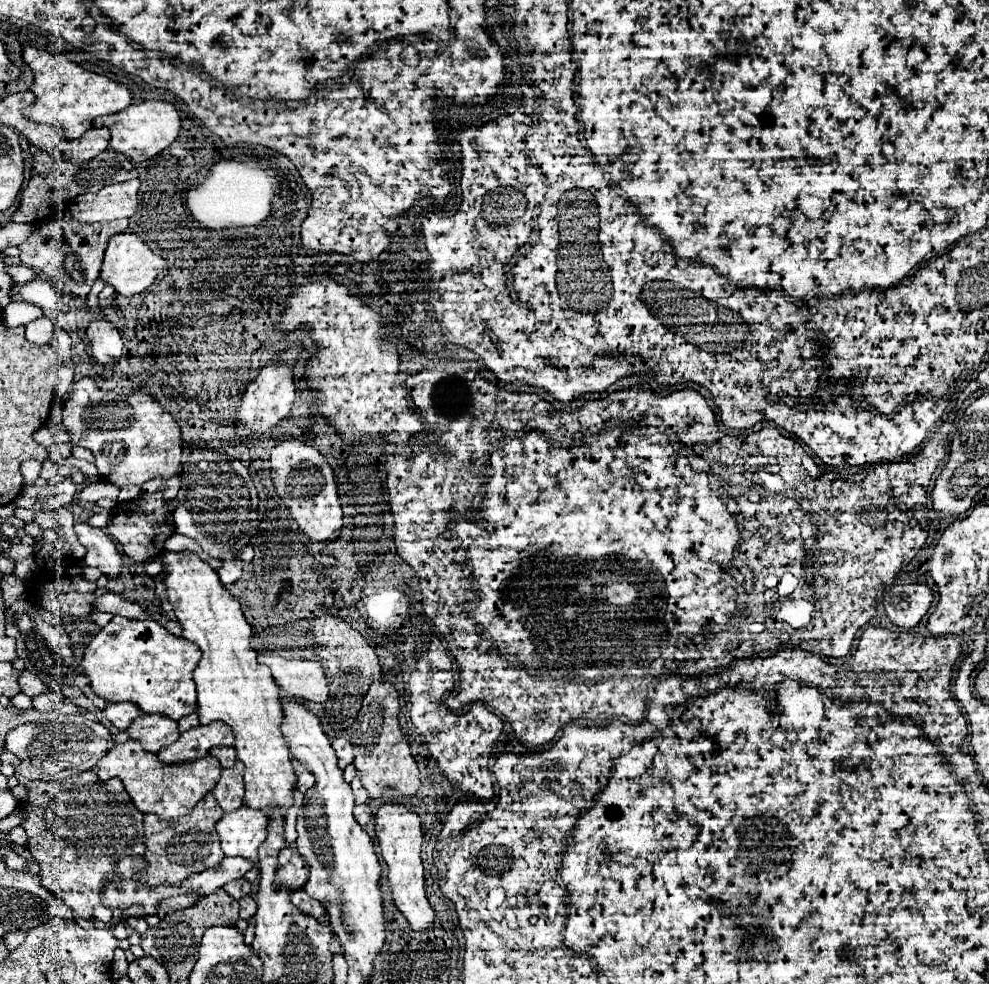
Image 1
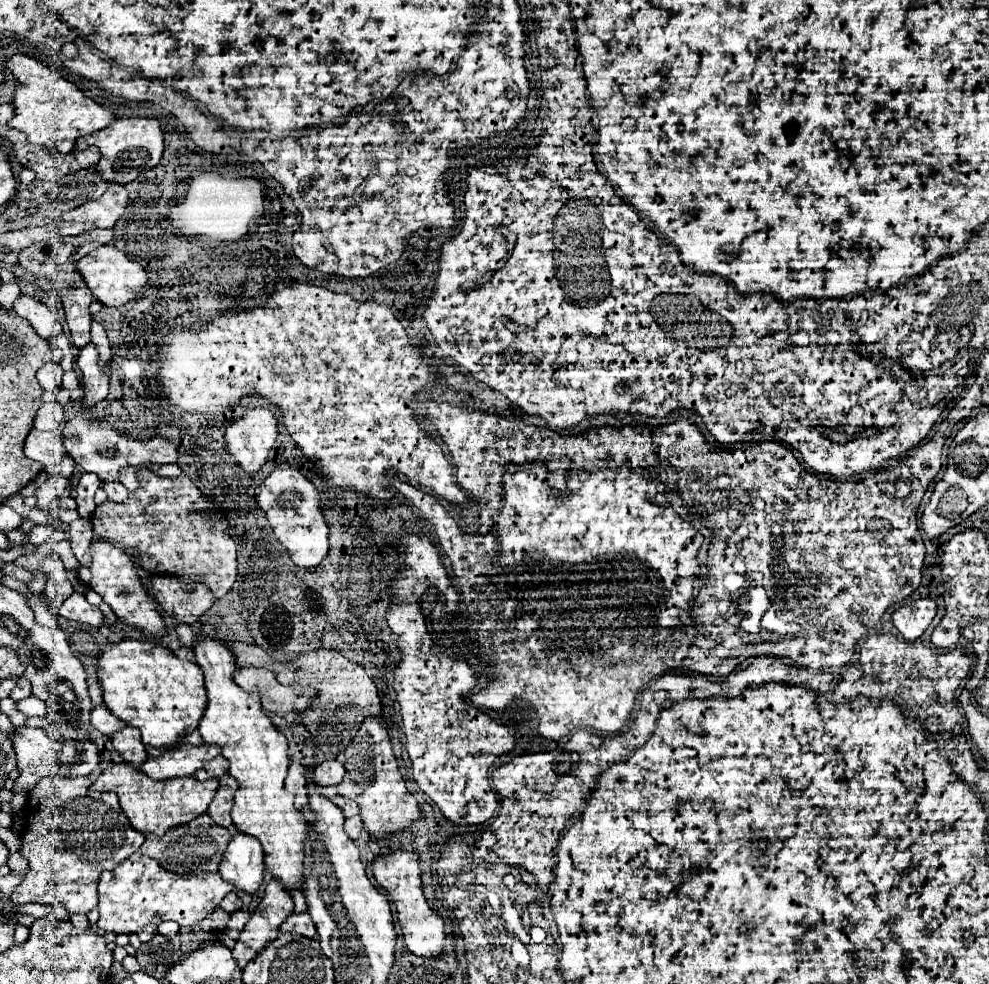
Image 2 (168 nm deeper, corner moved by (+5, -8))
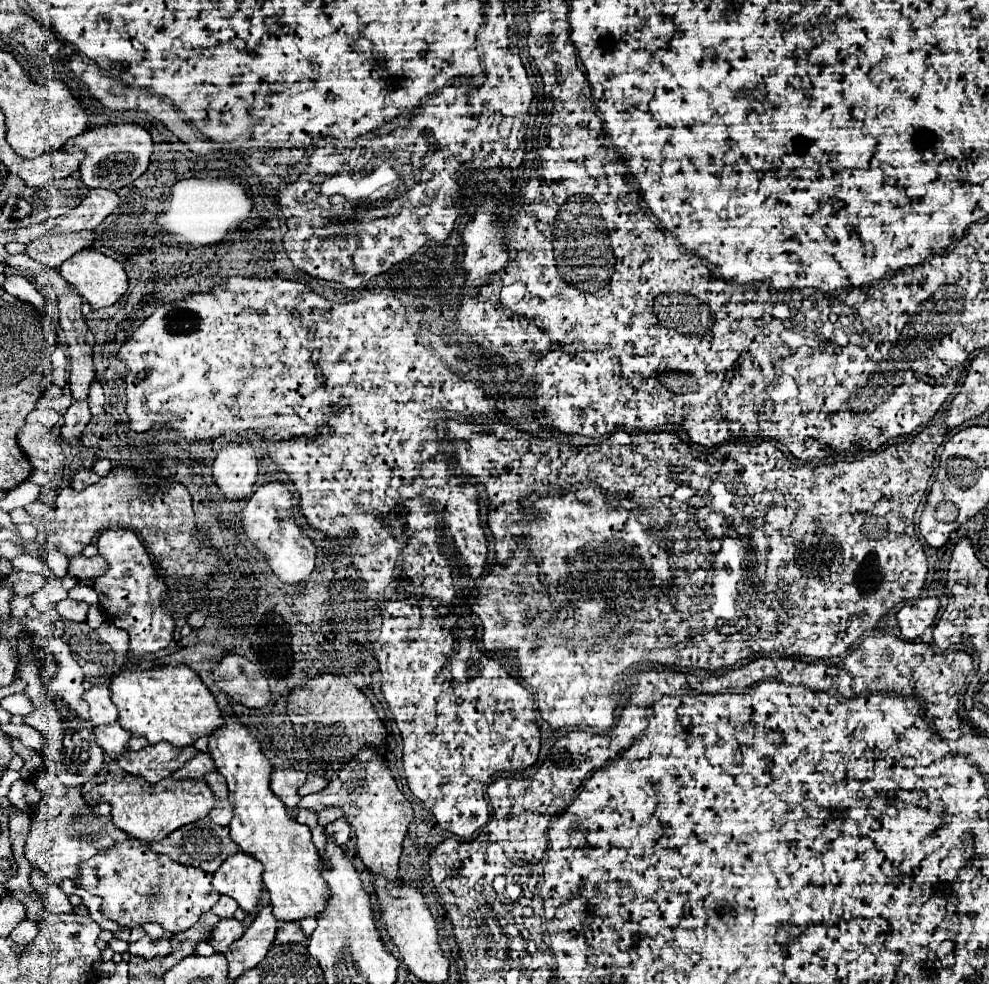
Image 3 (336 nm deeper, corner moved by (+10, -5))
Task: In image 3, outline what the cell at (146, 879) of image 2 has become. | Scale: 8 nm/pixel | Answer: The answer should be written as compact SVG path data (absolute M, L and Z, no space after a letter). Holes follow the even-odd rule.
M129 838L125 844L89 858L81 866L75 884L89 894L97 894L103 900L99 912L119 926L133 928L145 922L159 922L173 934L191 928L219 900L219 892L211 886L211 874L149 852L147 844L137 838Z

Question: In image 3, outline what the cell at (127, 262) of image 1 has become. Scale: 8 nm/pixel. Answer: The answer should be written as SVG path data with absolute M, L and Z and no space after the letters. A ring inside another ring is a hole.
M85 248L81 252L77 252L75 256L71 256L69 260L63 262L63 266L59 268L59 274L77 288L77 292L83 296L83 300L87 300L91 304L93 310L103 308L103 306L111 306L115 304L127 290L129 286L129 278L125 272L125 266L117 260L113 260L111 256L105 256L93 248Z

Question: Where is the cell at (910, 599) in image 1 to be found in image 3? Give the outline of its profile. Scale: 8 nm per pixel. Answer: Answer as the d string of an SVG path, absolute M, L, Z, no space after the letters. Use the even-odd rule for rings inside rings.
M923 598L903 606L897 612L897 624L899 624L901 636L907 640L921 636L933 624L937 610L939 610L937 598Z

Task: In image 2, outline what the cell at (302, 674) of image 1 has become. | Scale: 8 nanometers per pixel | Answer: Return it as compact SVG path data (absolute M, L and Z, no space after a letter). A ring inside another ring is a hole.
M258 667L236 669L234 681L244 691L258 693L264 711L286 711L286 707L294 707L298 711L304 711L306 707L310 707L310 703L316 695L314 691L298 695L292 687L280 685L272 671L258 669Z

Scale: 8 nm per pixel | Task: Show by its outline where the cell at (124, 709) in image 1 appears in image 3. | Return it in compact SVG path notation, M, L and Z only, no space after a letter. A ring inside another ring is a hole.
M93 686L83 694L83 700L89 704L89 714L93 726L101 724L113 724L117 722L117 708L113 706L109 698L109 688L107 686Z

